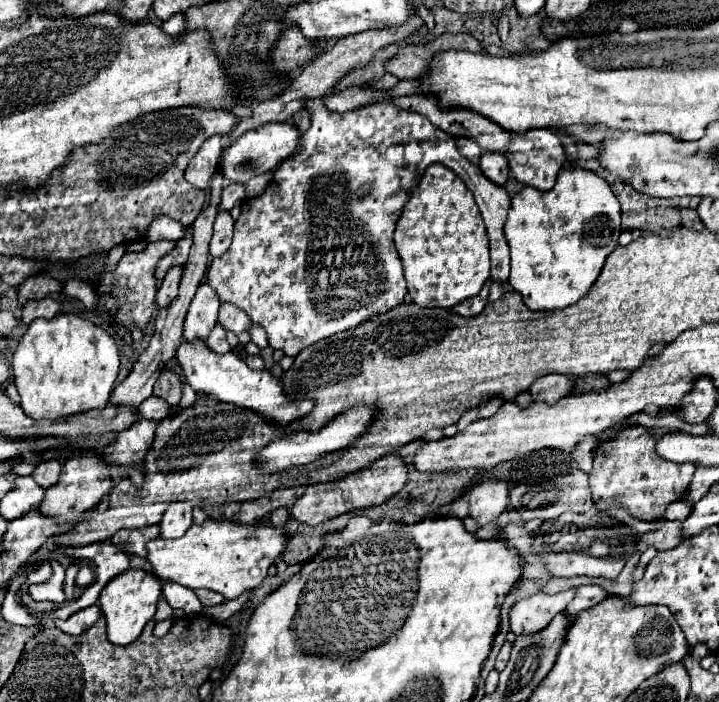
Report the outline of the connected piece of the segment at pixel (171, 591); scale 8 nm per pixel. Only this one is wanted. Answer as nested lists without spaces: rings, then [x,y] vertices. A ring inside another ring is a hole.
[[[163,585],[163,595],[173,609],[183,609],[187,615],[203,611],[203,605],[191,589],[181,589],[179,585]]]

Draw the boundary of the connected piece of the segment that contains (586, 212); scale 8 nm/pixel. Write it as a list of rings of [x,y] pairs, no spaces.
[[[561,169],[551,191],[525,187],[511,197],[505,219],[505,239],[511,249],[511,277],[509,285],[521,293],[523,303],[533,311],[553,311],[577,303],[589,293],[597,281],[607,255],[617,247],[621,235],[621,209],[609,183],[585,169]]]

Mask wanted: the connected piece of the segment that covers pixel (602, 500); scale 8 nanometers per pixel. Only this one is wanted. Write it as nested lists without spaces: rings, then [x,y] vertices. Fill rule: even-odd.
[[[633,425],[633,427],[625,427],[613,439],[607,439],[597,447],[593,469],[589,473],[589,485],[591,485],[591,491],[593,491],[595,507],[599,511],[609,509],[611,505],[621,505],[635,519],[655,521],[655,519],[661,519],[665,515],[665,509],[667,509],[669,503],[683,499],[683,495],[685,495],[697,467],[693,463],[669,463],[667,459],[657,455],[655,443],[657,443],[657,439],[651,437],[649,429]]]

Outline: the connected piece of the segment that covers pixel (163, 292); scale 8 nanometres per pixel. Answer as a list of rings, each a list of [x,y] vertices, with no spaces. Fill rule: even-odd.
[[[175,267],[175,269],[169,269],[169,273],[165,275],[165,279],[163,279],[163,283],[161,283],[159,291],[157,291],[157,299],[155,299],[159,309],[167,307],[173,301],[173,297],[177,295],[177,287],[179,287],[179,281],[181,281],[181,275],[183,275],[181,271],[183,269]]]

